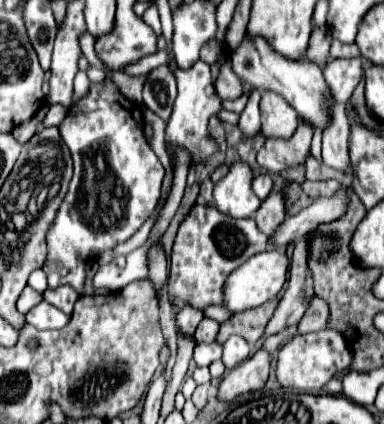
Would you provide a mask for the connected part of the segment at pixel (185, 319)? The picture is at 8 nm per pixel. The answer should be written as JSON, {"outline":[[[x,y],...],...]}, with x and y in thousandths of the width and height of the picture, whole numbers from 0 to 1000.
{"outline":[[[479,724],[464,748],[458,748],[458,762],[464,762],[464,781],[490,795],[490,800],[505,800],[505,785],[510,785],[510,771],[516,762],[531,752],[531,743],[521,733],[505,733],[500,724]]]}

